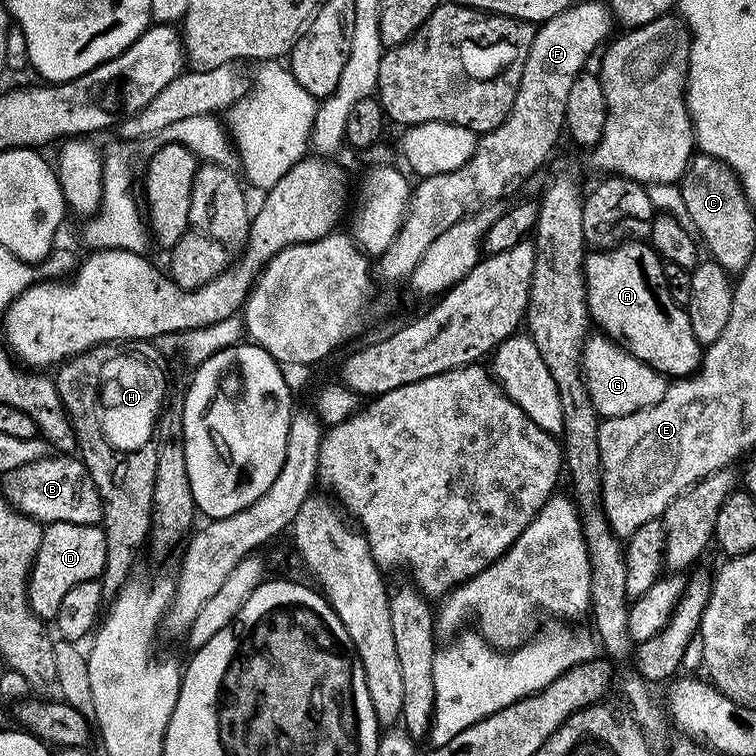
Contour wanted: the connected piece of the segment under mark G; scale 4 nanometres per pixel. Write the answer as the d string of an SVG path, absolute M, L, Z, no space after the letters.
M592 334L585 339L580 371L584 374L584 385L590 402L600 418L629 416L641 412L642 409L657 404L668 393L665 377L655 372L649 364L631 356L617 341L610 340L603 334Z

